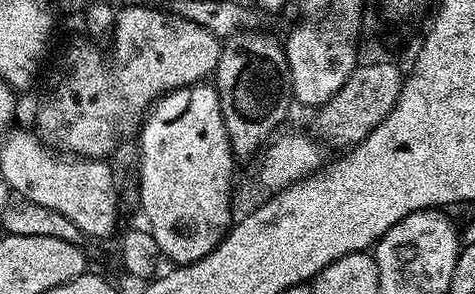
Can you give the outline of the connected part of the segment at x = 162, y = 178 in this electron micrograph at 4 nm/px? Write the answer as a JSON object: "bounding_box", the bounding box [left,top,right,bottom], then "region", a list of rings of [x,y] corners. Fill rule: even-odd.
{"bounding_box":[136,84,236,264],"region":[[[199,84],[196,86],[185,86],[179,90],[172,90],[168,94],[163,94],[157,102],[154,103],[152,109],[147,113],[142,120],[140,127],[140,139],[142,138],[142,150],[140,146],[140,153],[137,155],[136,165],[136,183],[138,185],[138,206],[140,210],[146,213],[145,225],[148,227],[150,234],[156,240],[158,245],[159,255],[163,259],[171,258],[171,263],[185,264],[188,262],[195,262],[204,256],[208,256],[208,252],[212,252],[220,244],[220,240],[230,229],[232,225],[232,217],[230,218],[230,189],[234,186],[234,165],[236,159],[234,157],[234,150],[230,147],[228,140],[228,132],[224,128],[224,116],[220,108],[220,96],[218,91],[210,84]]]}

